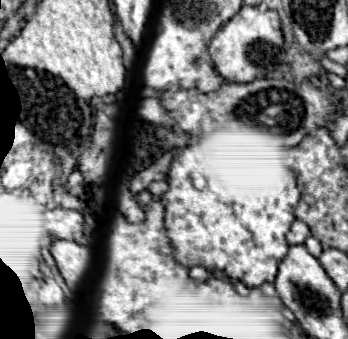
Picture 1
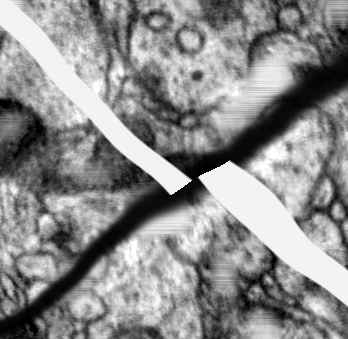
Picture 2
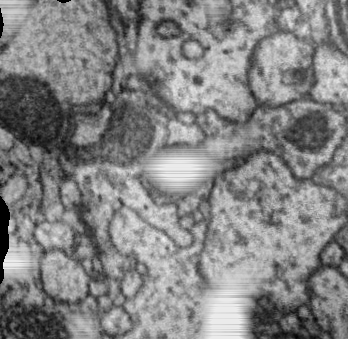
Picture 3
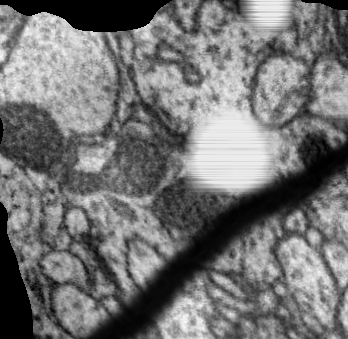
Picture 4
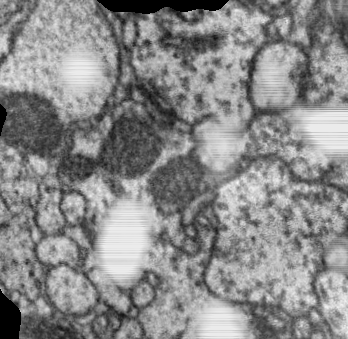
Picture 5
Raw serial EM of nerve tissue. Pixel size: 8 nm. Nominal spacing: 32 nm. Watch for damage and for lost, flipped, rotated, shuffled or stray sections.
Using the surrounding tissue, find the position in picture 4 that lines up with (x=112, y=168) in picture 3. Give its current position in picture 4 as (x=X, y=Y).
(x=120, y=197)

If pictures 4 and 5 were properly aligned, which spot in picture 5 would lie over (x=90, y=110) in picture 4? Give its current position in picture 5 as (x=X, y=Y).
(x=88, y=95)

